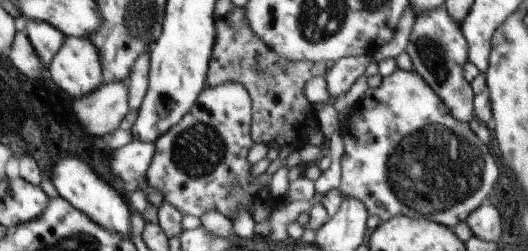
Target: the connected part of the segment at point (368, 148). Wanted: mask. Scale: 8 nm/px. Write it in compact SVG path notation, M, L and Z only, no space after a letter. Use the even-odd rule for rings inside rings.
M396 68L388 77L382 78L376 88L367 88L362 99L349 109L342 132L345 138L339 160L339 193L358 199L368 215L383 222L403 215L438 222L452 229L456 223L464 222L482 199L486 199L498 177L498 165L488 153L488 147L480 143L466 125L456 121L436 91L414 70ZM442 165L452 167L444 171Z

